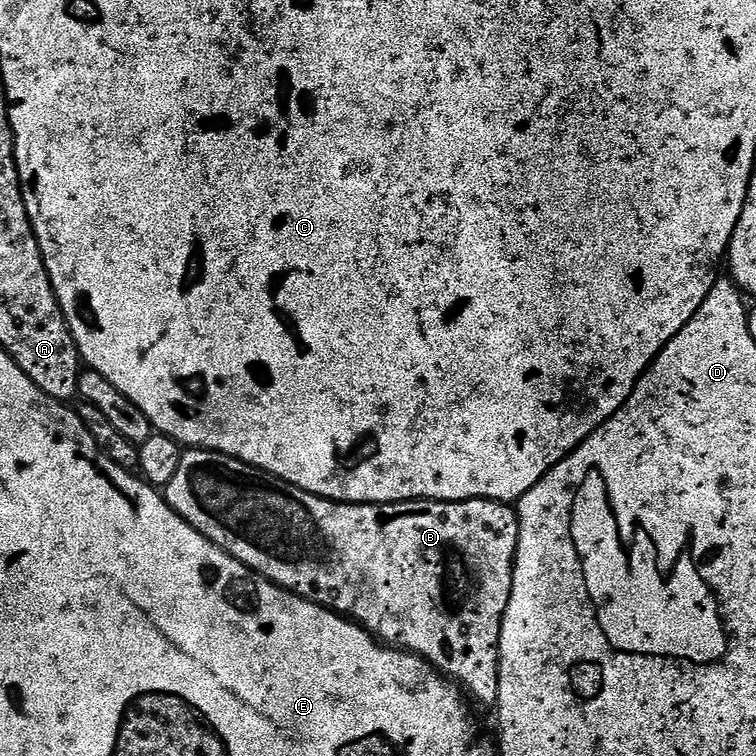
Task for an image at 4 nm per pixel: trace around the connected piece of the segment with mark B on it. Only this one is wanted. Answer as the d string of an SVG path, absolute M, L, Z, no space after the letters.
M189 448L181 451L178 470L174 478L162 490L164 501L171 506L187 524L194 526L210 542L214 542L226 554L238 558L245 566L252 569L262 578L288 592L294 592L303 600L321 604L339 616L355 620L361 628L376 637L381 644L390 648L399 648L420 656L427 664L432 665L442 676L455 682L473 701L480 704L495 705L500 689L500 635L502 618L510 602L512 589L512 571L518 550L520 523L512 504L501 504L498 500L403 500L397 504L341 504L339 500L324 500L321 496L310 494L296 488L285 480L243 464L233 456L224 456L220 452L209 452L207 448Z

